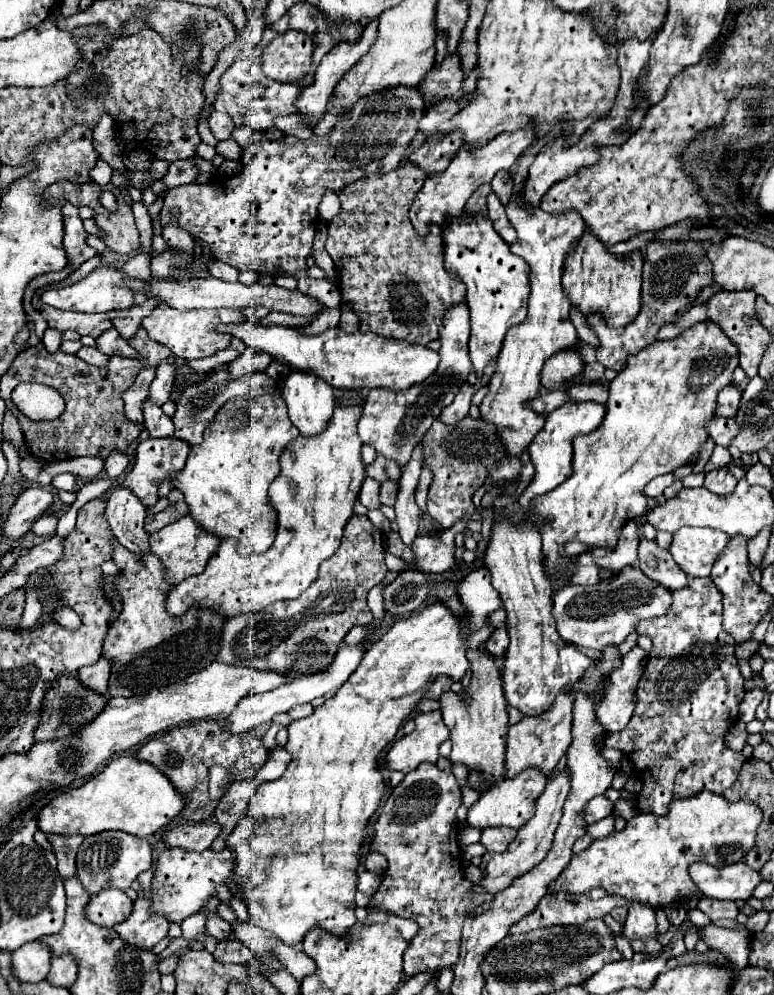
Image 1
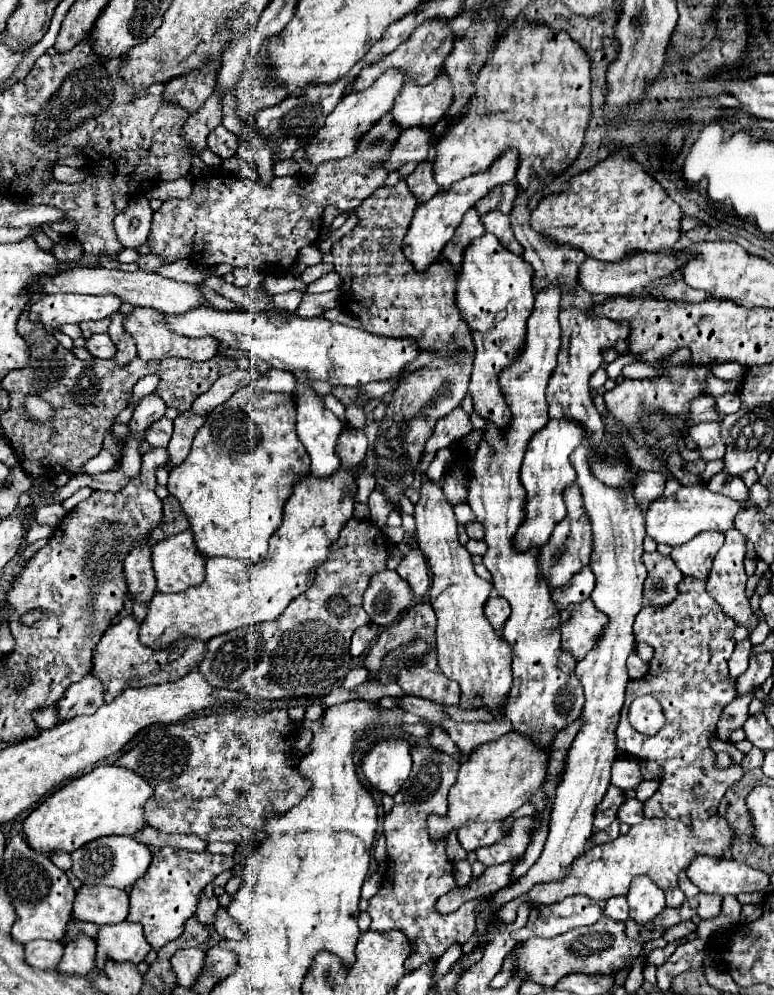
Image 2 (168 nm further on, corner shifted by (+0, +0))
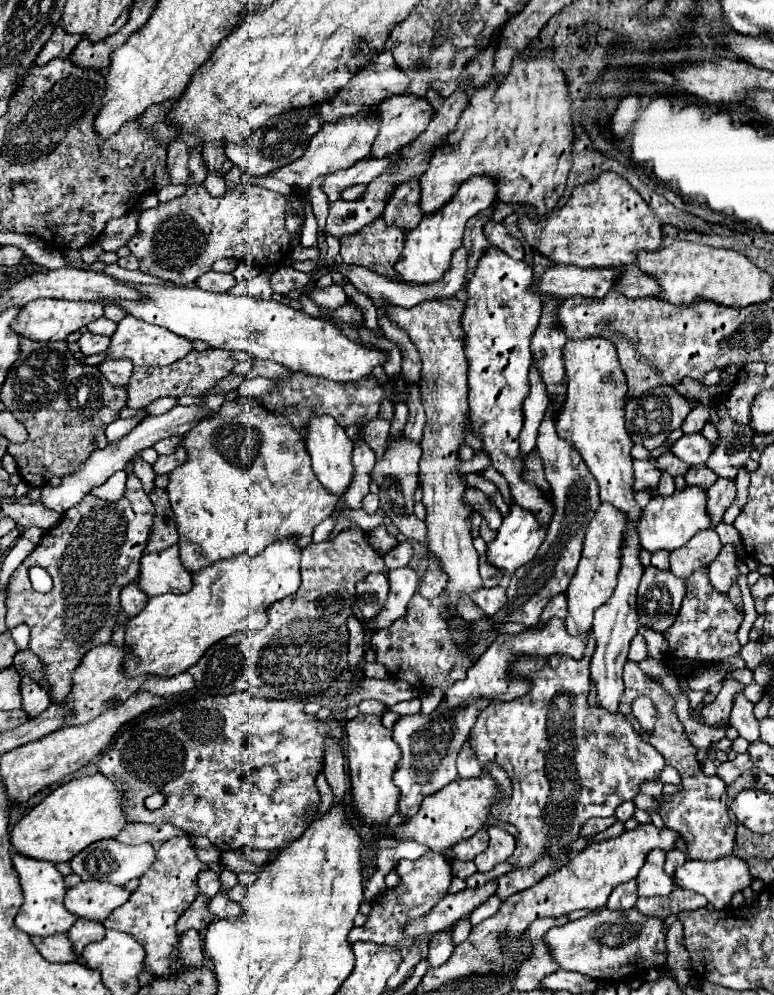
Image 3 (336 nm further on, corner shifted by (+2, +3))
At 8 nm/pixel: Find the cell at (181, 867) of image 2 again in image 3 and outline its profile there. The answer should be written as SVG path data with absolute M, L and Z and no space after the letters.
M188 836L166 840L158 848L156 860L150 866L150 870L140 878L138 890L130 896L126 904L116 908L114 914L110 914L110 918L104 922L104 928L130 932L144 944L146 950L144 966L156 976L170 976L172 972L182 968L178 962L168 960L170 956L174 956L174 946L178 944L178 940L174 940L176 922L196 900L198 896L196 878L204 870L208 870L208 864L198 860L196 848L192 846Z

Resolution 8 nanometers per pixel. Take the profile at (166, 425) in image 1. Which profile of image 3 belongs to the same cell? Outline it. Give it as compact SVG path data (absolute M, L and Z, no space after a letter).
M176 436L162 438L162 440L158 440L158 442L154 444L154 450L156 450L158 454L168 454L168 452L174 452L174 448L178 446L178 442L180 442L180 438L176 438Z

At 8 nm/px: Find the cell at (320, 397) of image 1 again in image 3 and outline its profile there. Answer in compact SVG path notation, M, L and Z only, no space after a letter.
M326 414L310 416L304 430L306 430L306 448L312 458L312 470L314 470L316 478L322 482L322 486L328 492L342 496L352 480L352 462L350 462L352 448L354 448L352 440L344 434L344 428L338 426L338 422Z

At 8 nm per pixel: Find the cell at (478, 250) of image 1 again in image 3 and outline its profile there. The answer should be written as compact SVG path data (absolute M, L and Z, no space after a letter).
M488 246L482 258L476 264L474 276L466 284L468 300L466 310L462 314L462 330L464 330L464 352L468 358L468 416L472 424L472 432L482 440L484 452L490 456L492 466L508 480L510 492L516 504L526 510L538 512L542 520L550 520L554 508L538 496L538 488L530 488L530 484L522 484L522 460L518 458L518 432L522 428L522 396L526 396L528 388L528 368L532 360L530 352L530 336L538 324L542 312L542 298L536 290L536 280L530 264L524 260L512 260L500 248Z

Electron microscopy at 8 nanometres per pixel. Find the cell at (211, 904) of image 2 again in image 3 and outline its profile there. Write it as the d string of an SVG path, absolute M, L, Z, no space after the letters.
M212 870L202 872L202 876L198 876L198 892L206 898L214 898L220 892L220 880L218 874Z

